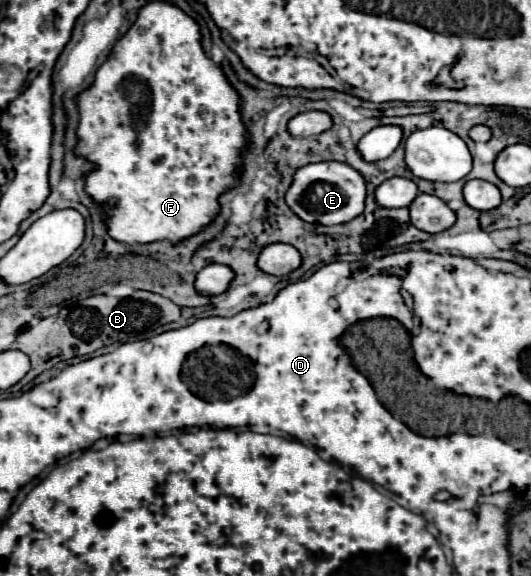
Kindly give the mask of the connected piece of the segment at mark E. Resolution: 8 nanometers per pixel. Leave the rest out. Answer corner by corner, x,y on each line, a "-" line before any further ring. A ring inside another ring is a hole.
336,161
326,163
310,163
300,167
294,177
292,185
286,191
286,205
292,209
306,223
320,223
320,225
338,225
352,221
364,209
366,185
358,171
350,169
350,165
342,165

